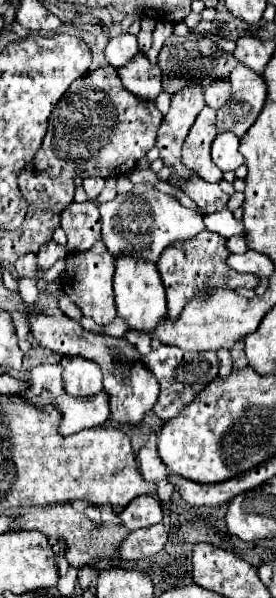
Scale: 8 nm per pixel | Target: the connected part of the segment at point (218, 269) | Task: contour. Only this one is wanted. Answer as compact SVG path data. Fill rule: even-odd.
M202 231L198 237L190 239L190 241L176 241L174 245L166 247L162 257L158 259L158 273L162 277L162 283L166 287L166 299L168 299L168 317L170 321L176 321L184 309L184 305L188 301L192 301L196 297L196 293L204 291L204 289L238 289L238 287L246 287L246 289L256 289L258 285L258 277L256 275L242 275L232 271L226 265L226 257L228 257L228 249L226 249L226 239L218 233L212 231Z

